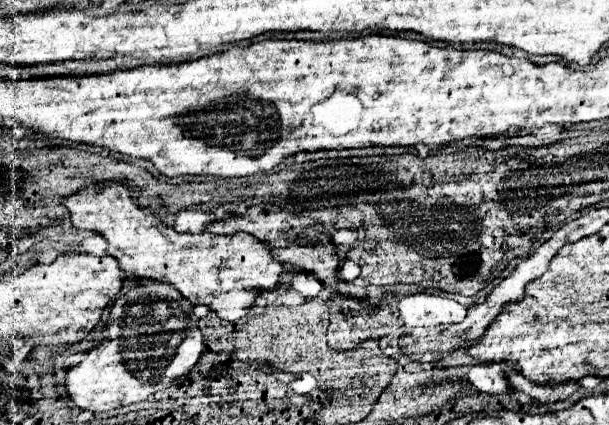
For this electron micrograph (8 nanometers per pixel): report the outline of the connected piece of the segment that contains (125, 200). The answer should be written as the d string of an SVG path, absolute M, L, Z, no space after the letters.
M92 182L80 192L64 198L62 204L68 208L74 228L92 230L104 236L104 240L108 242L108 254L114 256L126 272L130 272L136 278L150 278L150 280L172 284L194 306L204 304L226 322L238 322L240 318L244 318L246 310L254 306L254 298L260 292L272 290L282 282L284 266L272 256L272 250L266 242L260 242L246 232L180 234L174 228L156 222L156 216L152 212L138 212L138 206L134 204L130 190L120 182Z

